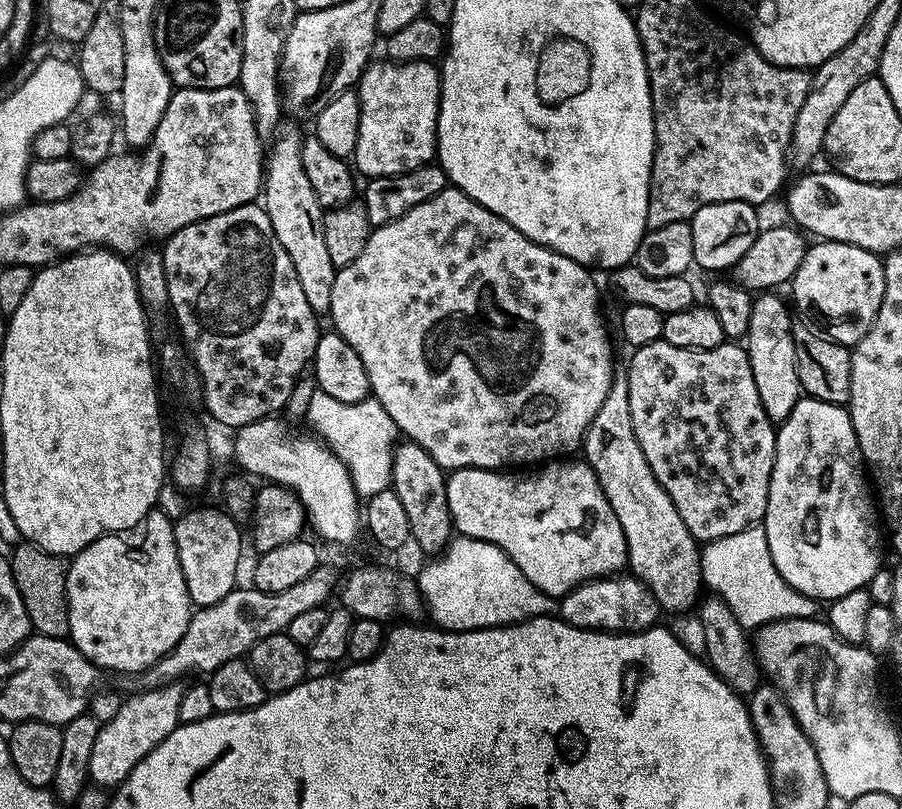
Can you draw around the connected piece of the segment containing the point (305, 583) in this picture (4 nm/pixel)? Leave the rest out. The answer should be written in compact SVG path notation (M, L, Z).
M318 566L310 574L306 574L306 578L302 578L302 582L298 582L295 586L289 586L287 590L263 592L251 586L245 586L245 588L236 586L221 601L213 605L197 607L186 626L186 634L182 634L182 638L178 643L147 672L133 672L125 675L123 677L124 684L129 688L129 693L135 694L145 692L148 688L158 688L162 684L179 681L181 679L179 676L188 676L191 672L211 674L214 670L218 670L218 666L222 666L231 660L241 659L253 646L258 642L262 642L262 638L270 638L270 634L278 634L287 630L290 622L294 622L294 618L298 618L298 614L303 614L305 610L325 607L329 603L327 600L331 596L333 599L334 589L337 584L338 575L336 576L334 569Z

